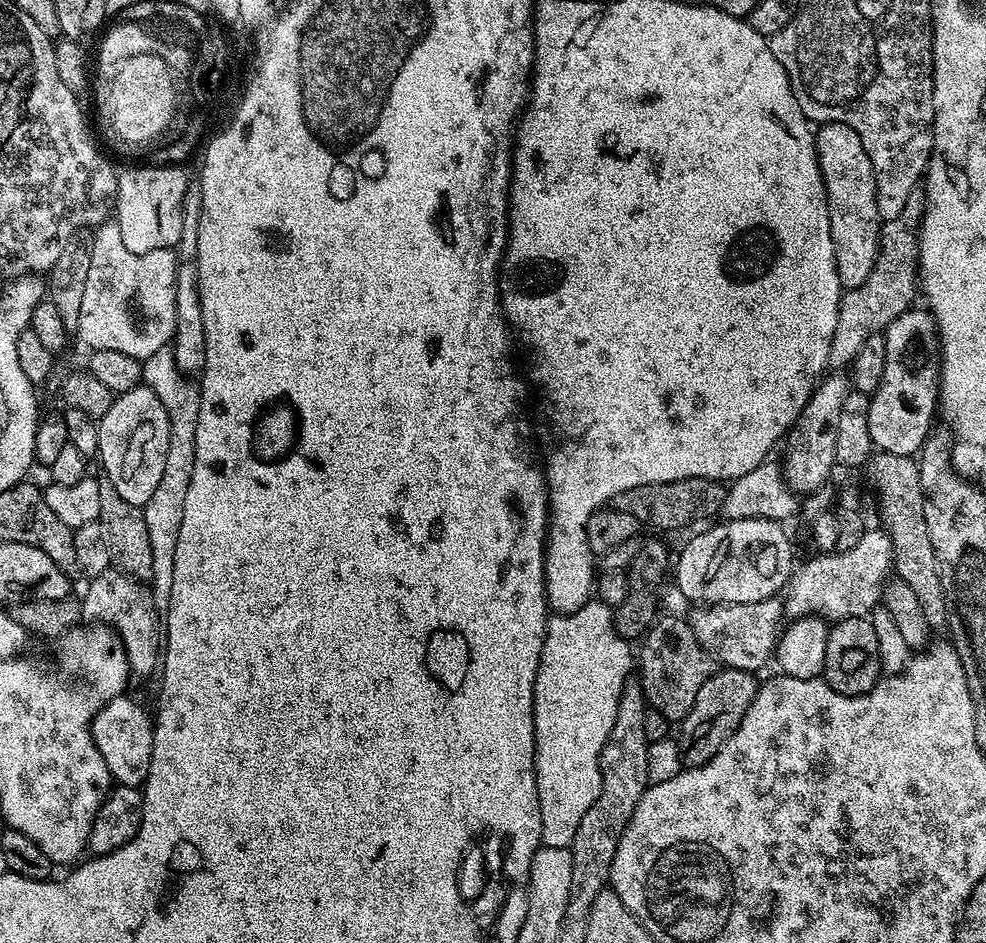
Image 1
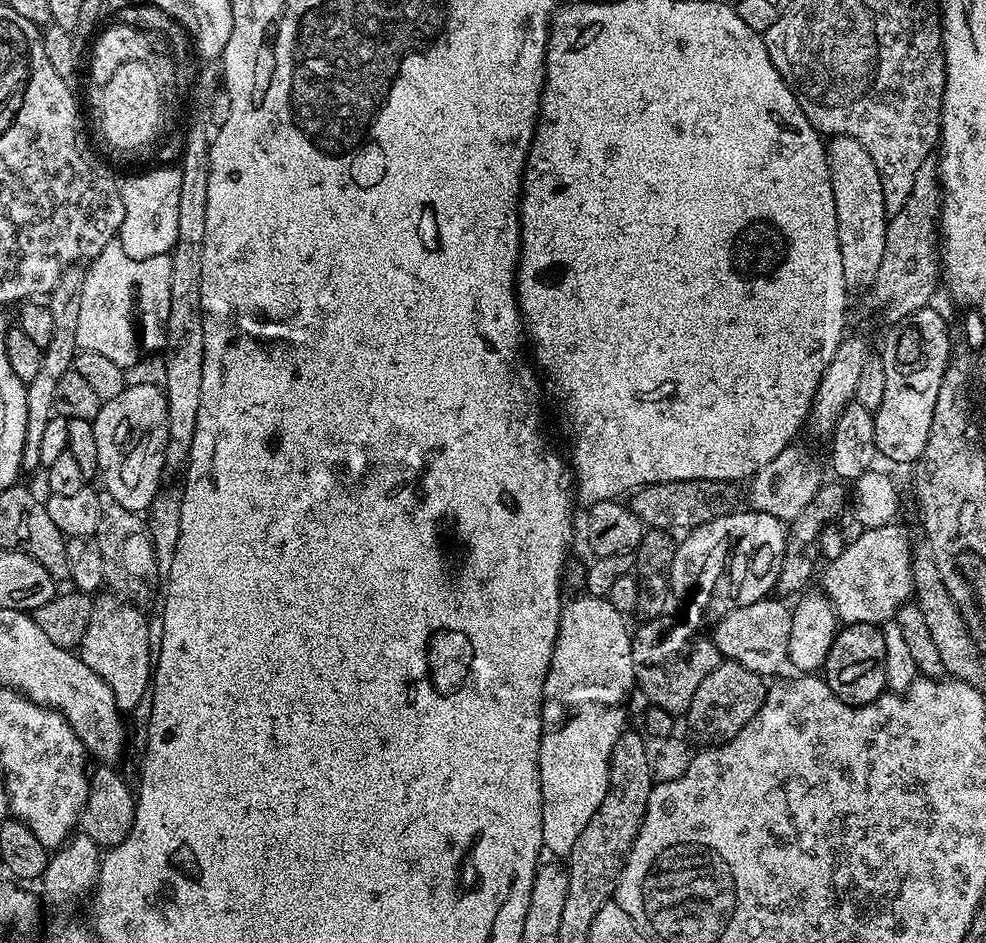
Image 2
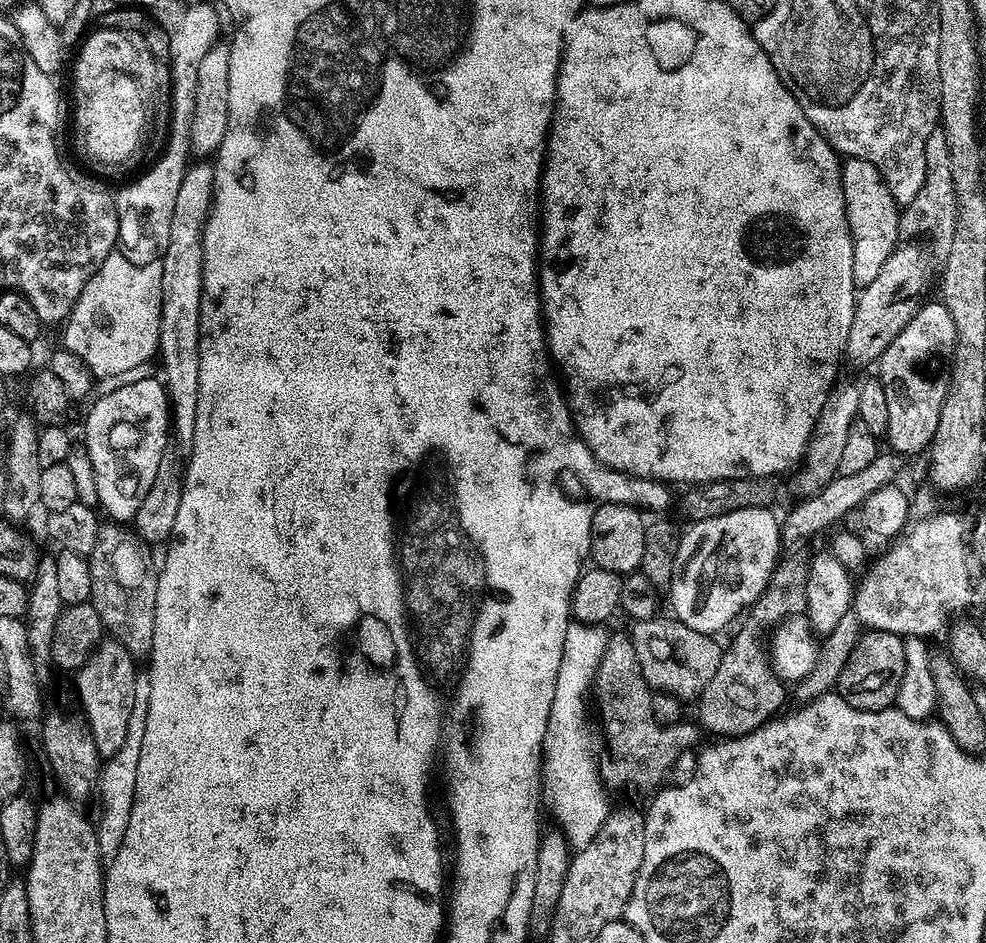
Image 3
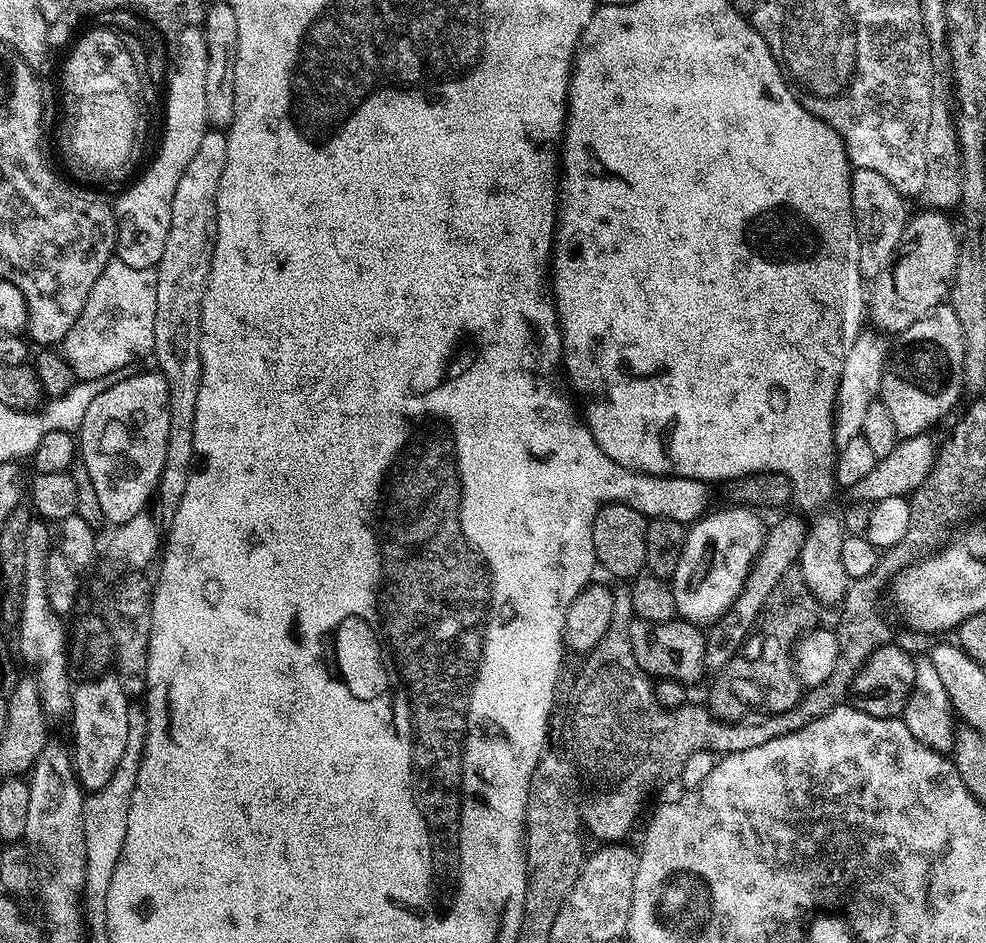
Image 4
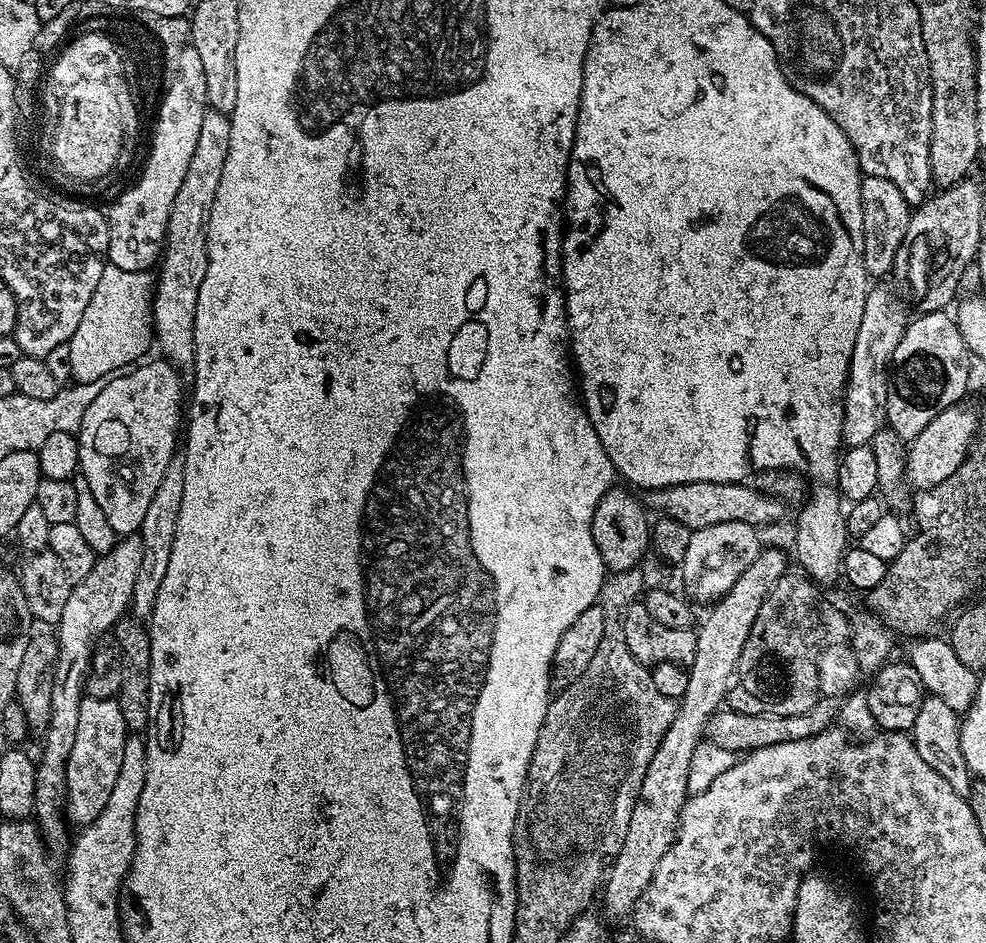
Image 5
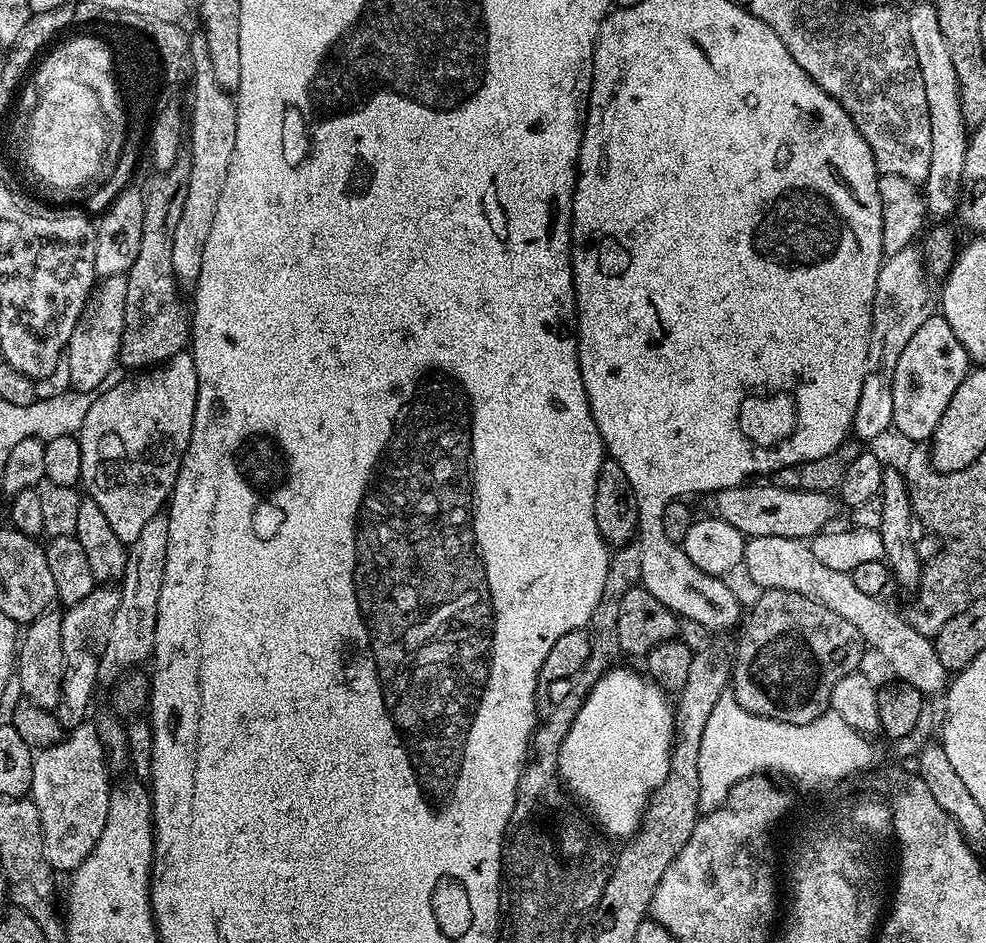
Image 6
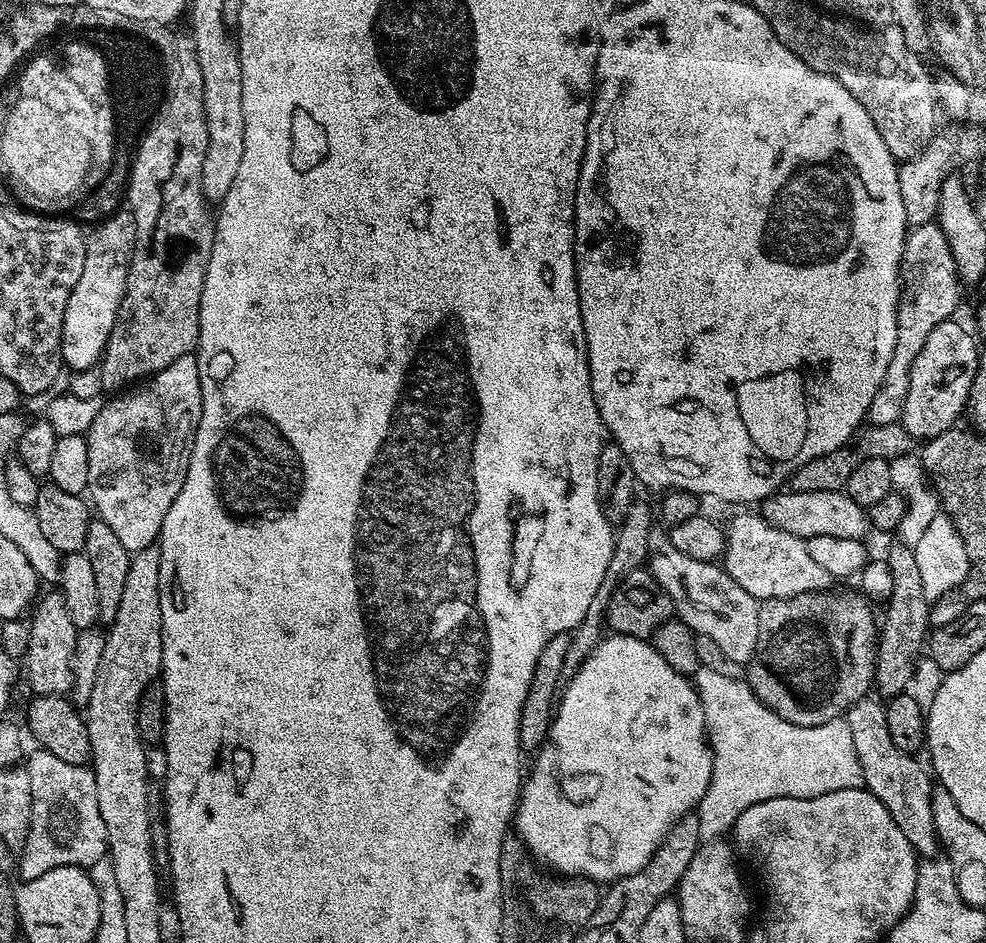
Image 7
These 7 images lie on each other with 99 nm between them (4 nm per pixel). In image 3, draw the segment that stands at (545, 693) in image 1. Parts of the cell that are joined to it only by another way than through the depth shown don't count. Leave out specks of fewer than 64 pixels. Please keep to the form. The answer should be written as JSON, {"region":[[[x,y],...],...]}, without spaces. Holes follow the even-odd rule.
{"region":[[[581,622],[569,623],[566,630],[566,642],[564,643],[564,649],[562,650],[562,662],[558,666],[558,682],[554,686],[554,702],[550,706],[550,718],[546,722],[546,734],[543,736],[543,750],[541,752],[541,801],[543,807],[550,815],[556,819],[555,827],[558,829],[561,836],[564,837],[565,843],[569,849],[579,850],[590,846],[590,842],[594,842],[594,834],[598,834],[598,830],[602,830],[602,826],[606,822],[610,811],[610,805],[608,805],[608,792],[604,789],[604,780],[600,777],[600,764],[596,761],[596,736],[592,733],[592,724],[588,721],[588,700],[590,704],[590,693],[593,691],[596,682],[596,671],[598,666],[602,662],[602,654],[606,650],[608,645],[609,633],[603,632],[603,627],[594,624],[585,624]]]}

